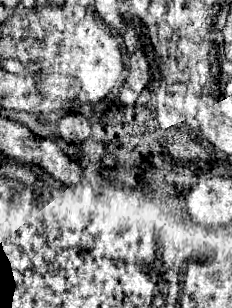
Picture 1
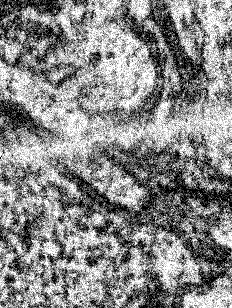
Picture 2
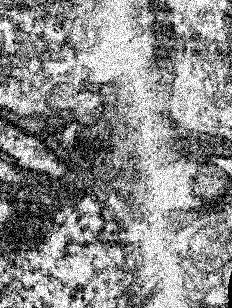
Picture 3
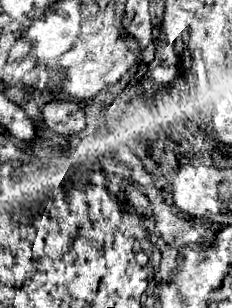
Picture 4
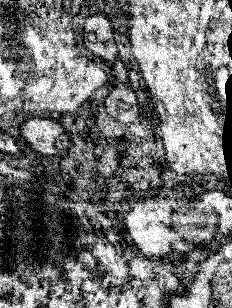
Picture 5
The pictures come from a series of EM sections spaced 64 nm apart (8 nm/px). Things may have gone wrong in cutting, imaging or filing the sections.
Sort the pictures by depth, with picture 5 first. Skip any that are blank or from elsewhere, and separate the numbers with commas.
5, 4, 3, 1, 2

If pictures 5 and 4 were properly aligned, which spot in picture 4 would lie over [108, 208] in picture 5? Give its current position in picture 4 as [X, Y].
[145, 151]

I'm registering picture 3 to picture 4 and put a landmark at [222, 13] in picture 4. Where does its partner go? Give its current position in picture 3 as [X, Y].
[197, 1]

